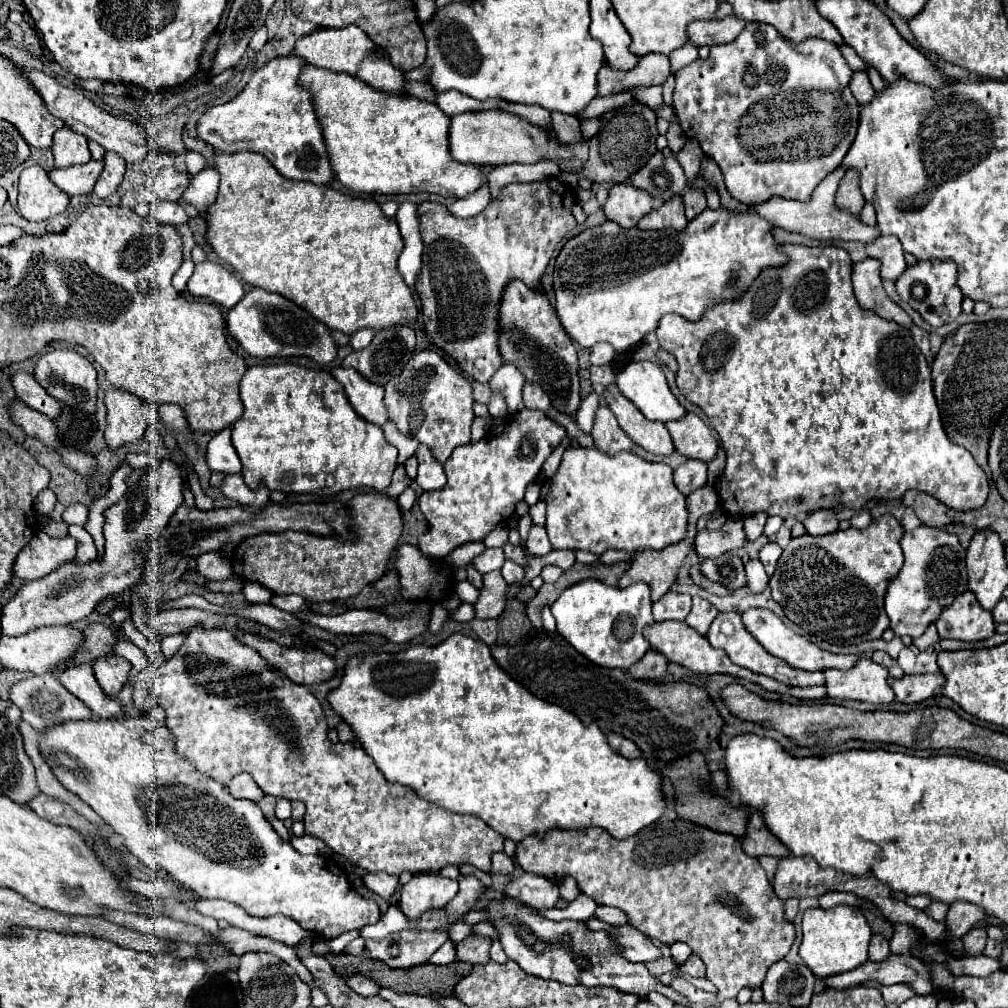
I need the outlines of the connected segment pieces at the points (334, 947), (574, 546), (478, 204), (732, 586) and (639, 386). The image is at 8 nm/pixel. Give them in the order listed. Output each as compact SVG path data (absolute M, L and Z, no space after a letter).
M352 930L341 934L339 937L329 941L330 952L333 954L341 954L344 952L345 946L360 936L360 930Z
M568 448L556 474L548 480L550 492L544 498L548 504L546 530L554 550L588 550L592 554L604 554L606 550L628 550L638 548L662 550L674 544L686 534L686 496L682 496L672 482L672 468L658 462L646 462L632 452L618 452L610 456L598 448Z
M482 166L482 174L484 174L484 184L478 190L478 192L474 192L474 194L470 194L468 198L464 198L464 200L454 200L452 204L448 204L448 212L450 214L454 214L454 216L458 216L458 218L472 218L472 216L476 216L478 212L482 212L486 206L488 206L488 202L490 202L490 189L488 186L488 174L492 172L492 170L496 166Z
M730 552L722 554L718 558L704 560L702 562L702 572L712 582L720 582L722 586L726 586L730 592L748 586L742 560L734 554L730 554Z
M630 362L618 374L616 384L648 420L670 422L680 420L686 414L670 392L662 368L654 362Z

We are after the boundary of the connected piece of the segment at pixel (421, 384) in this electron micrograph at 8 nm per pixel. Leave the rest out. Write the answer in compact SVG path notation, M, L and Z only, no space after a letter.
M434 350L414 352L414 356L410 358L410 364L406 364L406 368L402 370L402 374L396 376L394 380L390 380L390 384L386 384L384 388L386 388L384 404L388 408L388 418L398 426L400 432L416 430L414 436L434 452L434 458L440 464L444 464L450 458L450 454L452 454L454 448L464 446L464 444L470 442L470 424L474 420L474 412L472 412L472 400L474 398L472 398L470 380L466 380L460 372L456 372Z

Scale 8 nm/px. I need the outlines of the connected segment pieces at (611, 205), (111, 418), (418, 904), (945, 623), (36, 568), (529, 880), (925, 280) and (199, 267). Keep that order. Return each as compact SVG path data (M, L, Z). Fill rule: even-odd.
M630 182L614 184L602 210L608 220L620 224L622 228L634 228L638 220L652 210L652 196L634 188Z
M122 388L106 390L104 404L108 410L106 414L108 426L104 438L110 448L140 440L146 428L146 418L148 416L152 418L158 412L156 404L150 404L148 400Z
M414 874L401 891L401 904L407 904L407 916L410 920L420 918L426 910L444 908L458 892L458 882L444 878L440 874Z
M972 592L960 594L936 622L940 638L962 642L978 642L990 638L996 627L992 612L982 610L982 606L978 606L976 602L978 600Z
M38 532L16 556L12 574L24 582L44 578L66 562L72 562L76 556L76 546L78 542L72 536L50 538L48 534Z
M522 874L520 878L512 878L504 894L520 900L532 908L554 908L558 902L558 886L554 882L546 882L542 876Z
M926 260L916 262L914 266L908 266L904 274L896 280L896 292L898 296L908 302L930 326L942 326L962 312L962 292L956 284L956 264L952 260ZM914 286L922 286L924 294L914 294Z
M210 260L196 264L188 282L188 292L198 298L210 298L222 308L236 306L244 296L244 288L238 278L224 266Z

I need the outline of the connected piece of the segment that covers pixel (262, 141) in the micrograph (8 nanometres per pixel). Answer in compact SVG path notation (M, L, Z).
M286 56L274 58L256 70L234 100L204 112L198 122L200 140L210 144L216 152L260 152L284 178L330 184L334 180L334 170L330 166L322 128L310 92L300 86L304 64L300 56Z

